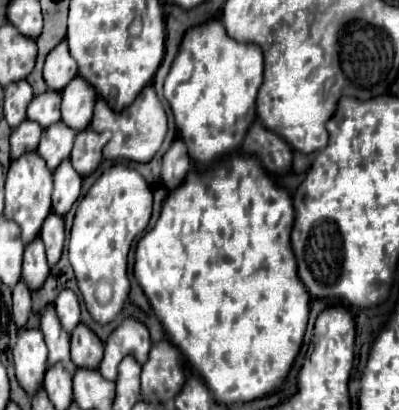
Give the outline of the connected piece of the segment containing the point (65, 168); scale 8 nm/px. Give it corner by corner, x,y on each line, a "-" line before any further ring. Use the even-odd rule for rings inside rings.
63,161
53,173
53,179
53,213
65,217
65,213
69,213
69,209
81,195
81,177
73,169
71,161

